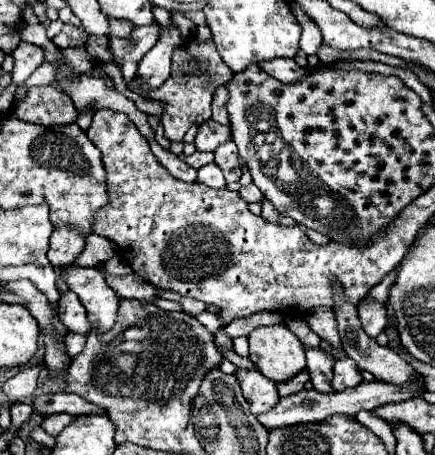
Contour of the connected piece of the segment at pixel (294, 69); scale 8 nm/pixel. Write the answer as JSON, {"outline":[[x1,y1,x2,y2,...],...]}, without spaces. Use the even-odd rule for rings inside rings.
{"outline":[[273,59,273,61,263,61,259,63,263,71,267,71,271,77,275,77,281,83,297,83,305,79,309,73,307,69,299,67,293,59]]}

